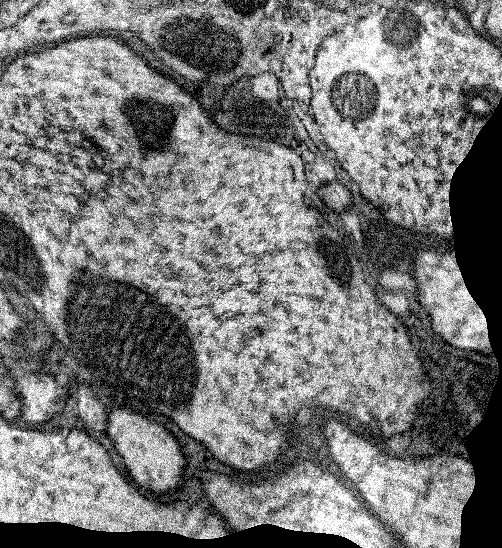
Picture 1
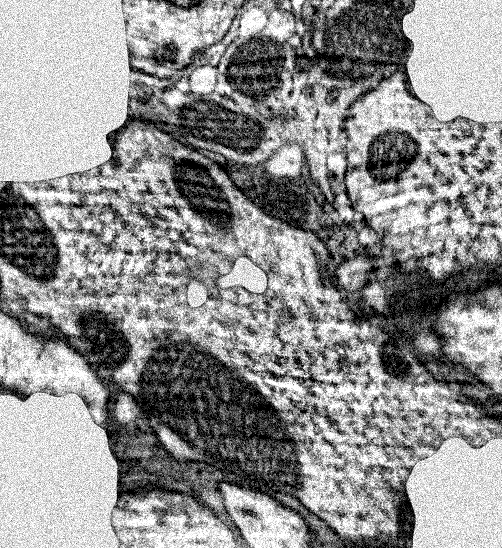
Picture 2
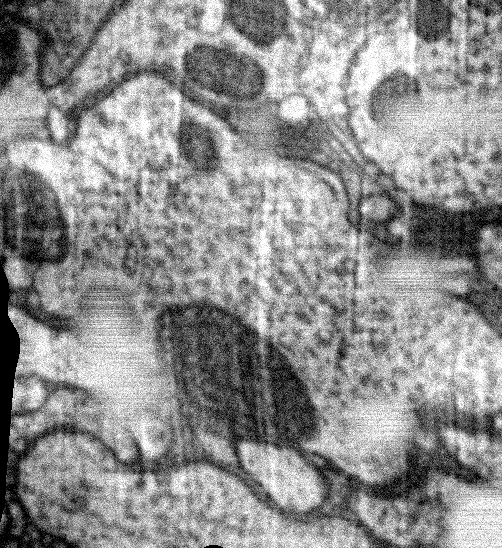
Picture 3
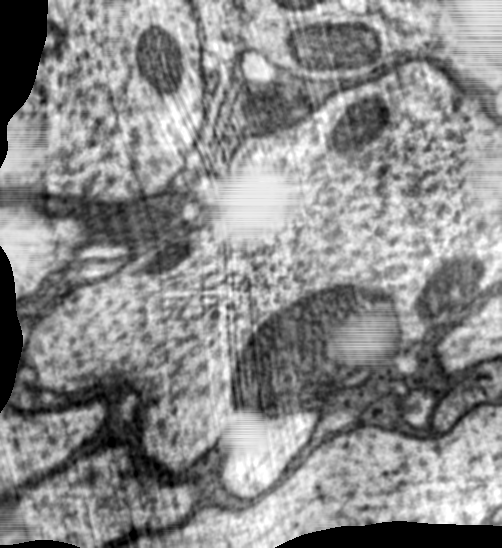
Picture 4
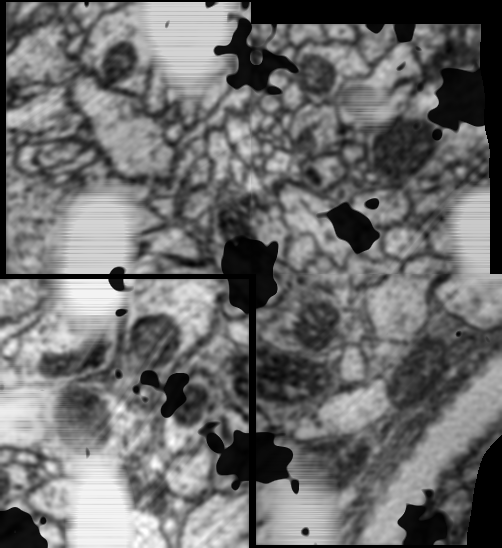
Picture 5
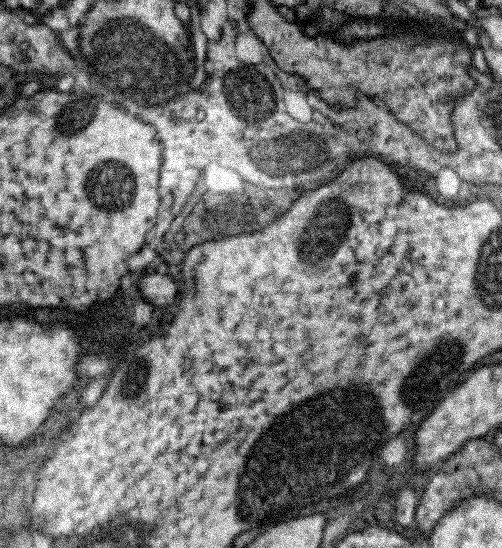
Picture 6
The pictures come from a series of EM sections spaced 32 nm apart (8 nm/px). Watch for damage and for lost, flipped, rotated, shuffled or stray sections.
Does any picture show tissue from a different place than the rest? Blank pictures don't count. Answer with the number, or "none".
5

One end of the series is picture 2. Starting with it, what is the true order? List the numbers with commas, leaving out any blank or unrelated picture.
2, 6, 4, 3, 1

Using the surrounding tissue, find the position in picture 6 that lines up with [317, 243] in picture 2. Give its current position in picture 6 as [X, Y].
[196, 255]

